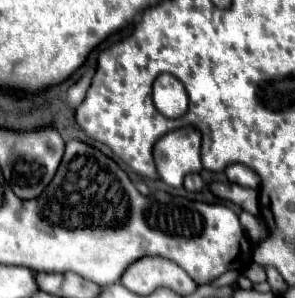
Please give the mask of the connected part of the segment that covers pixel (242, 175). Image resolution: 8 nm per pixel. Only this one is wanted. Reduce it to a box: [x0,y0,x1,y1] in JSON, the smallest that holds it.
[226,164,260,188]

